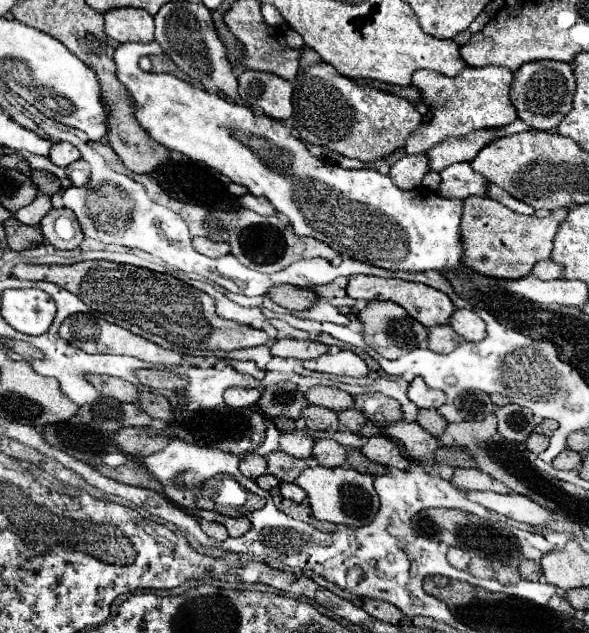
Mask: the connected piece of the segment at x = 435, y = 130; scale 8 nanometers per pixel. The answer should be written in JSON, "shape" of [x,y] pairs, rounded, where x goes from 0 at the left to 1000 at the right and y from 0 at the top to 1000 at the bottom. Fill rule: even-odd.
{"shape":[[[795,106],[781,122],[754,122],[740,112],[706,112],[699,118],[699,134],[716,144],[716,153],[733,179],[733,191],[713,197],[693,216],[689,239],[699,245],[723,242],[757,216],[781,216],[808,204],[846,204],[876,191],[876,175],[866,163],[869,112],[856,106]]]}

